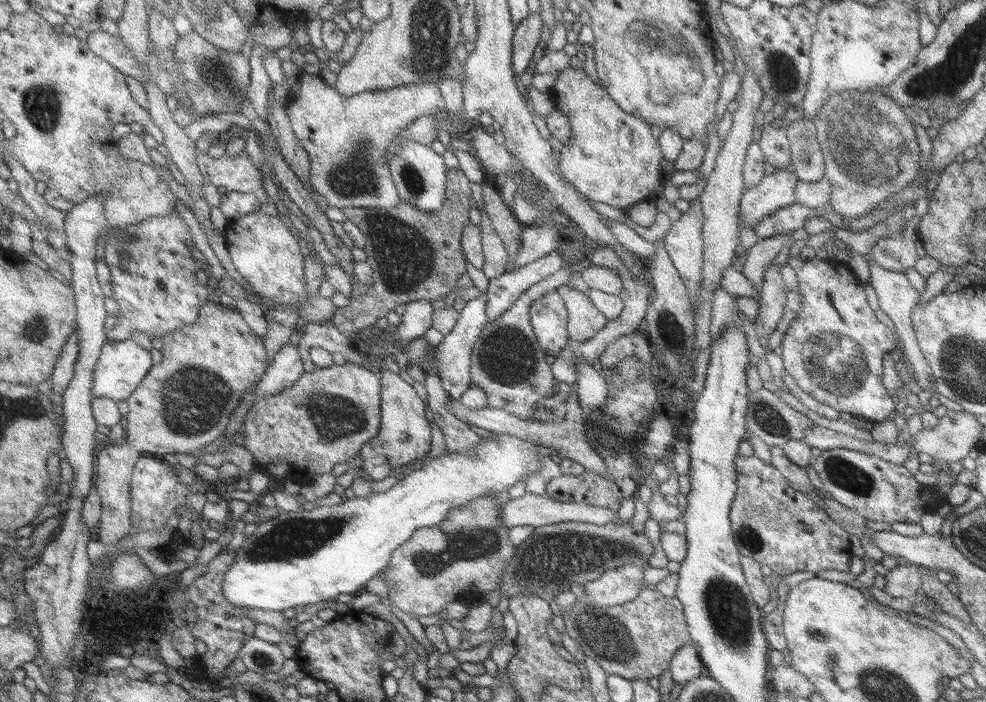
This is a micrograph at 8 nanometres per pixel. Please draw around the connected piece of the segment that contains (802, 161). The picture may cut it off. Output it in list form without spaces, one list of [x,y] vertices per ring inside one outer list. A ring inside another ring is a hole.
[[[802,118],[786,124],[787,137],[792,150],[794,175],[800,182],[820,180],[825,174],[825,160],[813,120]]]

